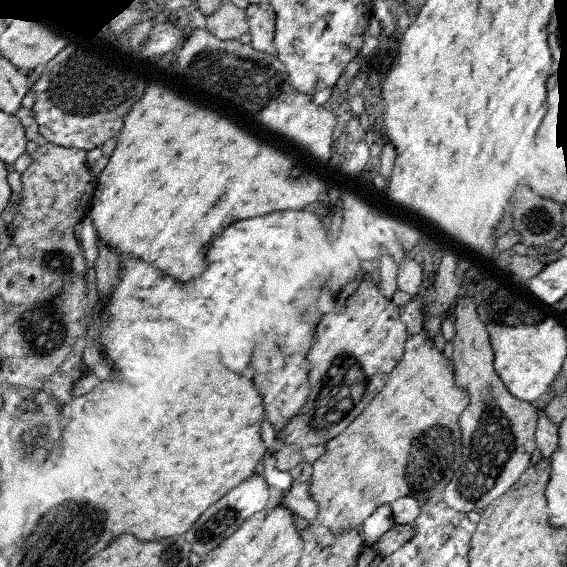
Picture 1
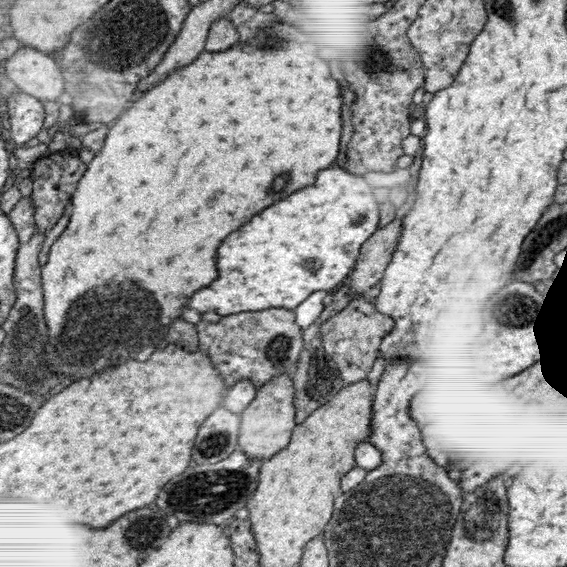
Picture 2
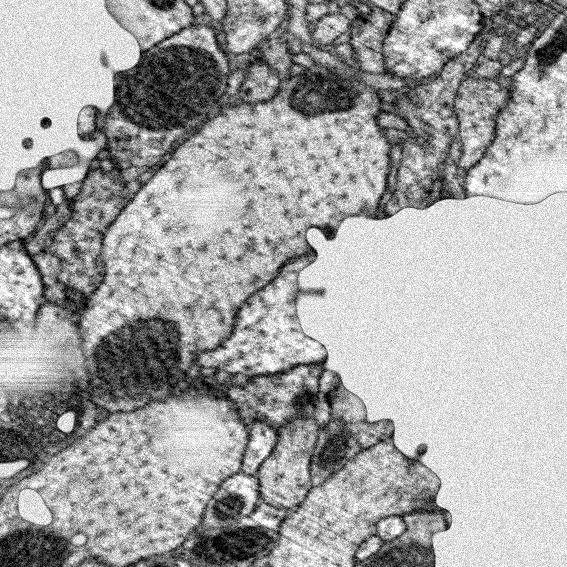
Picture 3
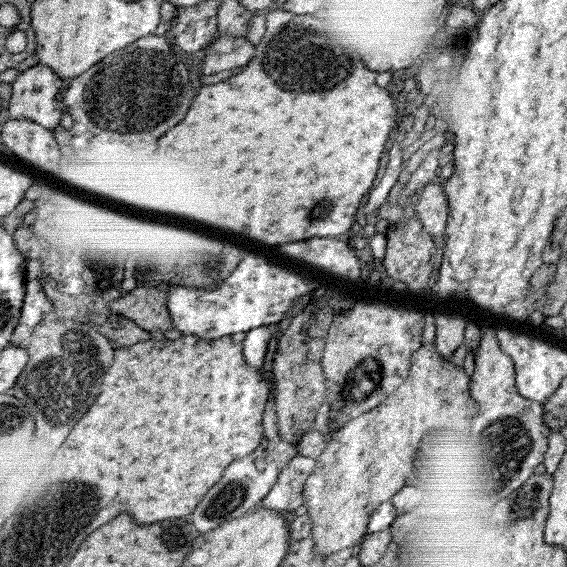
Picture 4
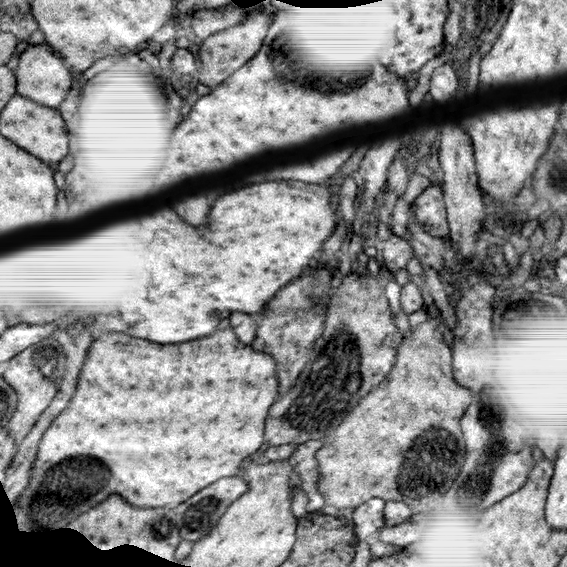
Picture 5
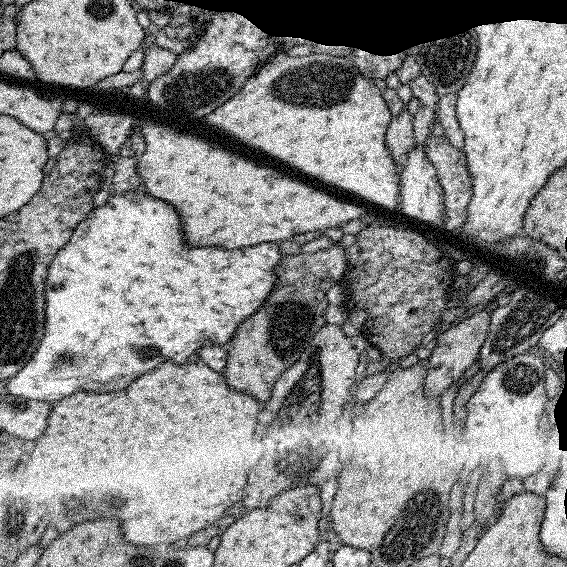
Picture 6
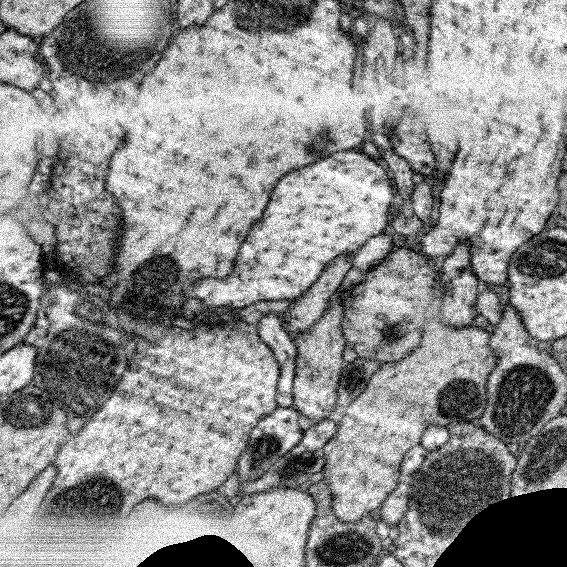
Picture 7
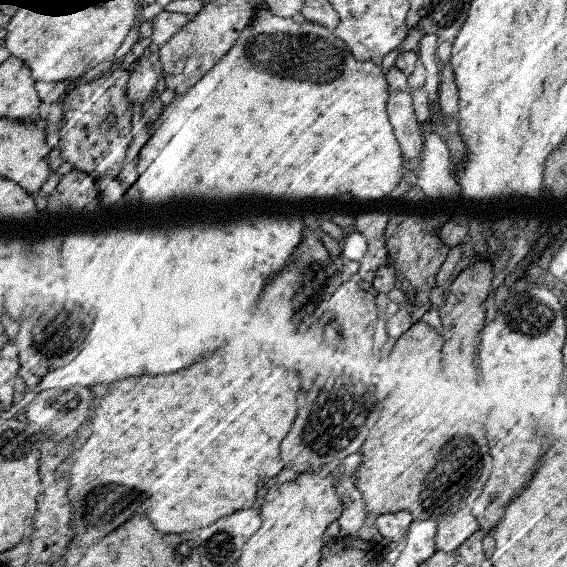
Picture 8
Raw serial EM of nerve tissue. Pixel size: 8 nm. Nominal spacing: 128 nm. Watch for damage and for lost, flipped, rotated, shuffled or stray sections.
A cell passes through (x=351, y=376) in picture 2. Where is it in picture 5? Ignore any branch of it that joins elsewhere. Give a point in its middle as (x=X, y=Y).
(x=360, y=340)

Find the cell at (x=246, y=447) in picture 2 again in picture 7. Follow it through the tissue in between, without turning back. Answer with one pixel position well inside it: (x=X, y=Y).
(x=319, y=364)

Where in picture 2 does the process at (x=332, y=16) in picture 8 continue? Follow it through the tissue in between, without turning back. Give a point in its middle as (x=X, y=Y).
(x=383, y=66)

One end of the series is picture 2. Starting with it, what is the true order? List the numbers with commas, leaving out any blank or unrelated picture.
2, 3, 7, 4, 1, 5, 8, 6

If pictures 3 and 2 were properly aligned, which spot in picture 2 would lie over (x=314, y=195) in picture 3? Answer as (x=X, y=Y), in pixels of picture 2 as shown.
(x=276, y=135)

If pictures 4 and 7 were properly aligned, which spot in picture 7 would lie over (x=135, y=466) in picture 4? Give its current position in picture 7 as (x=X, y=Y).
(x=161, y=442)

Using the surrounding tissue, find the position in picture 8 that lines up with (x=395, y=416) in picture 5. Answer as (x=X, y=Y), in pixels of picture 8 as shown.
(x=418, y=428)

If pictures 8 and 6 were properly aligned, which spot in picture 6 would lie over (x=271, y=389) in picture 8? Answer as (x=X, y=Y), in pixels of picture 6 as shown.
(x=224, y=419)

